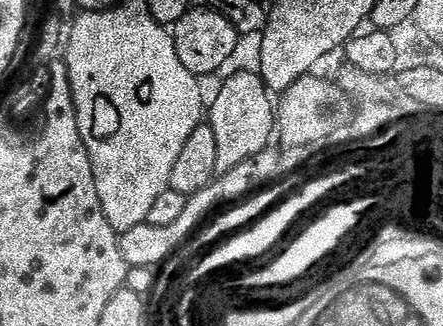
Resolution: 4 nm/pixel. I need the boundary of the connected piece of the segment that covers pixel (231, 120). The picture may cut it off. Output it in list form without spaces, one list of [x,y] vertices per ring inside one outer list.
[[[241,70],[231,75],[208,103],[207,124],[211,132],[215,132],[218,174],[231,172],[231,168],[239,168],[243,160],[251,160],[251,156],[270,149],[272,142],[269,141],[275,138],[275,98],[265,87],[260,73]]]

